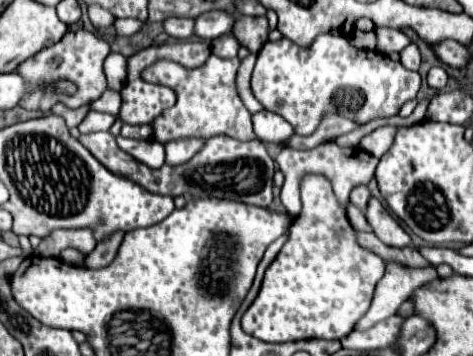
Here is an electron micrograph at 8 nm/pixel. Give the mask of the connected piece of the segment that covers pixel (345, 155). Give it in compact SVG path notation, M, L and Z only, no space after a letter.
M325 142L325 144L319 144L317 148L311 148L311 150L297 150L297 148L283 148L281 154L277 154L275 158L279 170L283 172L285 176L285 184L281 188L281 202L283 206L287 208L287 212L291 216L297 216L301 212L301 200L299 200L299 178L307 172L317 172L317 174L325 174L329 176L331 184L333 184L333 190L335 190L335 196L337 196L337 202L343 210L347 210L349 206L349 194L355 186L359 184L369 184L373 180L373 174L375 174L375 168L379 164L379 160L375 156L371 156L369 152L365 152L363 148L341 148L337 146L335 142Z

